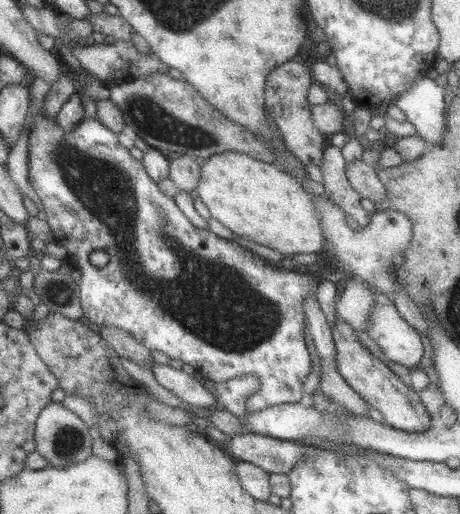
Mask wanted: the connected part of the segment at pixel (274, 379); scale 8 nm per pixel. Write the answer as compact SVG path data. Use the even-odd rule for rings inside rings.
M43 111L37 112L33 125L29 132L29 182L41 199L47 214L47 222L53 230L57 244L67 247L67 259L72 267L79 268L81 273L78 281L80 303L84 316L89 321L97 325L113 325L127 332L130 332L137 340L140 340L150 351L158 350L169 358L181 360L195 368L195 370L212 382L227 382L230 378L235 378L244 374L258 376L261 381L259 392L249 396L246 402L248 412L261 412L270 406L283 404L295 404L302 400L305 394L305 379L312 371L311 352L303 336L304 314L302 302L307 297L315 297L319 286L317 275L310 275L310 271L293 270L287 271L277 264L267 264L265 260L257 258L249 250L237 246L235 241L223 239L209 229L201 230L193 225L183 212L177 207L175 199L167 196L158 187L158 184L147 174L144 164L131 156L130 151L121 146L117 139L118 134L111 132L96 118L83 118L79 124L75 125L71 132L63 132L63 127L57 121L47 120ZM96 250L106 250L110 254L110 261L103 267L93 266L90 261L90 254Z

